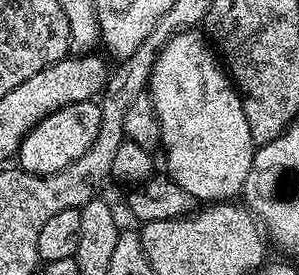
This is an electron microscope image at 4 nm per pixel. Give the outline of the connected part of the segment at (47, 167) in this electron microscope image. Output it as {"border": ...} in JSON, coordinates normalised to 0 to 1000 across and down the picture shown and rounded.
{"border":[[[328,371],[234,375],[191,411],[151,425],[90,487],[57,553],[60,604],[114,636],[164,644],[217,615],[217,600],[244,600],[244,585],[258,585],[258,571],[271,571],[271,556],[284,556],[284,542],[311,527],[334,455],[338,411]]]}

